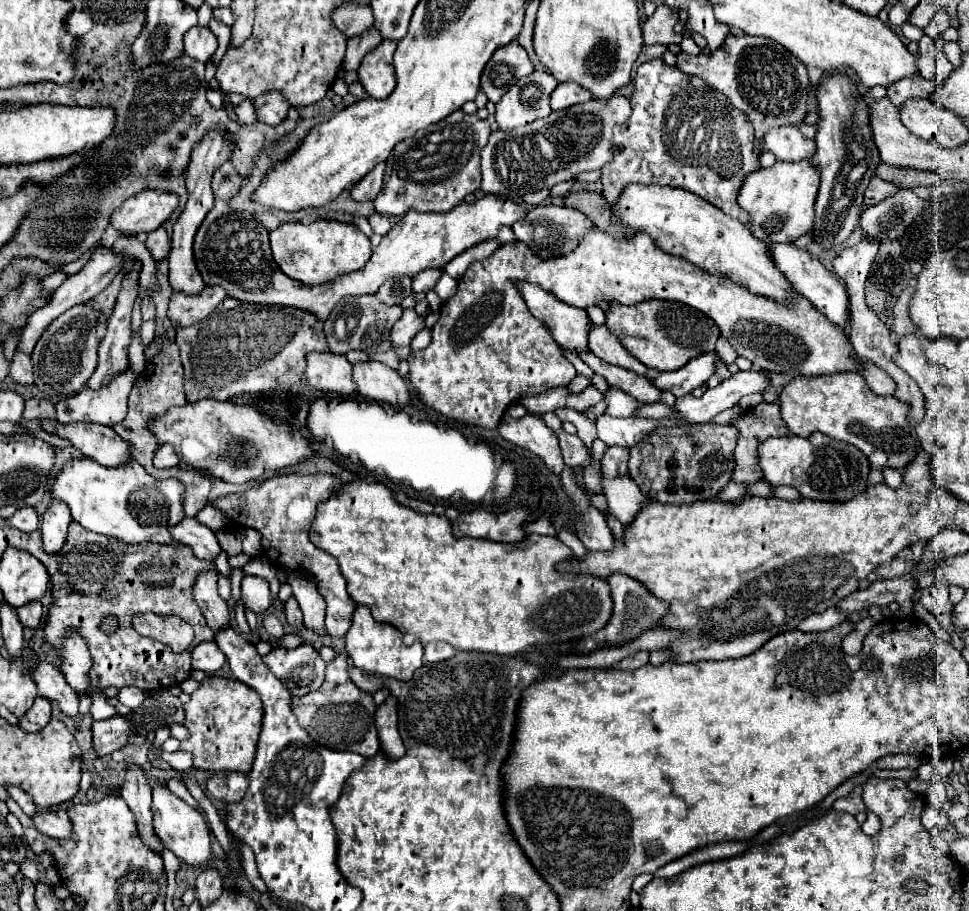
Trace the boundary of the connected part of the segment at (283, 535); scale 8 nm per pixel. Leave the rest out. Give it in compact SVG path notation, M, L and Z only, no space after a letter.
M290 473L290 475L272 477L272 479L264 481L262 485L252 487L244 493L226 495L226 497L220 497L214 501L214 507L222 509L228 515L230 527L234 527L234 521L236 521L240 527L256 527L262 533L262 549L274 567L306 569L312 575L316 575L318 589L326 601L326 619L324 619L326 633L332 639L346 635L346 631L350 627L352 611L356 605L348 597L346 581L338 569L338 561L330 553L316 549L316 545L312 545L308 533L310 533L310 525L316 515L316 505L320 501L328 499L330 495L336 495L342 485L344 483L340 477L328 475L328 473L326 475Z

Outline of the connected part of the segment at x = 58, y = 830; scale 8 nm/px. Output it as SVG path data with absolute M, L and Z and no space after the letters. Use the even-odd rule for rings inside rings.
M62 809L36 813L32 817L32 821L34 821L34 827L40 833L48 835L48 837L56 837L56 839L60 837L60 839L64 839L64 837L68 837L72 833L72 823L70 823L66 811L62 811Z

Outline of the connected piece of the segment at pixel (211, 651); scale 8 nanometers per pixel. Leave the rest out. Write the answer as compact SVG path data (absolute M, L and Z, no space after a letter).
M214 641L200 643L192 649L192 669L200 669L206 675L212 675L214 671L218 671L224 665L224 661L226 657Z

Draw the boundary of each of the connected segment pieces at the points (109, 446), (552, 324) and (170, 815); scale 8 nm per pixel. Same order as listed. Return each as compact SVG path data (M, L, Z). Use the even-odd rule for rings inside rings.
M40 419L48 433L56 433L68 439L76 449L80 449L86 457L98 461L104 467L120 467L124 463L132 463L132 455L128 449L128 441L120 441L112 427L96 425L96 423L72 423L60 425L58 421Z
M518 283L518 289L530 313L550 329L560 349L572 353L590 351L588 329L592 327L592 321L584 309L576 309L572 305L558 301L554 295L540 289L538 285Z
M158 785L152 791L152 813L154 813L154 829L158 837L164 841L164 845L184 863L190 867L202 867L210 859L210 829L204 821L204 817L190 805L186 805L182 799L178 799L168 787Z

